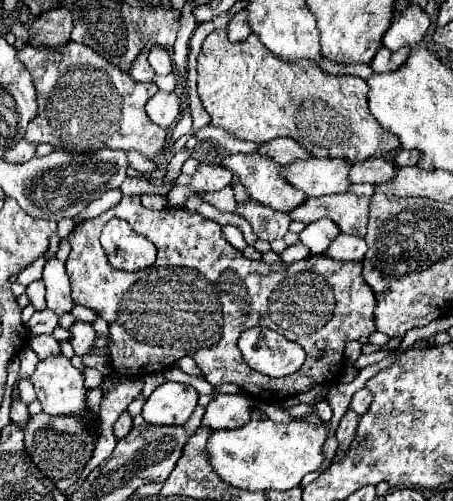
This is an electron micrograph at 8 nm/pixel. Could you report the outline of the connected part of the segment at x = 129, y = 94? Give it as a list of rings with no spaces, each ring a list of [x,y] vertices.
[[[69,41],[65,47],[57,47],[55,51],[25,45],[21,51],[17,51],[17,57],[33,75],[33,83],[37,89],[37,103],[39,103],[39,115],[27,127],[25,139],[29,143],[37,143],[37,145],[51,143],[55,149],[69,153],[89,153],[103,147],[111,147],[123,151],[137,151],[147,159],[155,159],[161,153],[167,131],[151,123],[145,113],[145,103],[157,93],[157,87],[153,83],[133,81],[129,73],[117,69],[113,63],[105,61],[93,49],[73,41]]]

